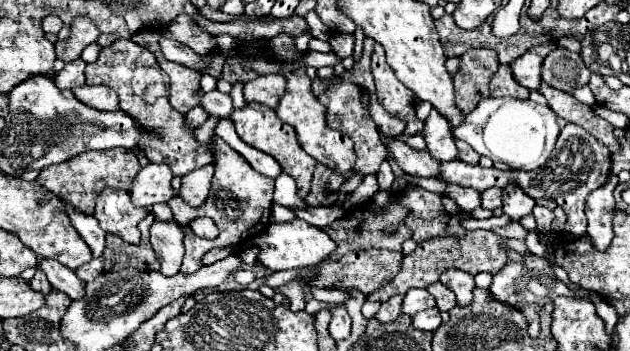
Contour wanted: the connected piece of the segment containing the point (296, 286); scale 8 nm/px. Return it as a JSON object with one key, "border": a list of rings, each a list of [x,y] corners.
{"border":[[[293,279],[293,281],[289,281],[287,285],[283,285],[281,287],[281,293],[289,299],[289,309],[291,311],[301,311],[303,307],[305,307],[305,299],[303,299],[303,287],[305,287],[307,283],[305,281],[301,281],[301,279]]]}

